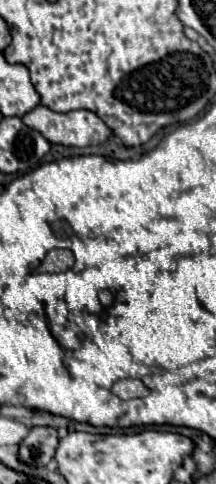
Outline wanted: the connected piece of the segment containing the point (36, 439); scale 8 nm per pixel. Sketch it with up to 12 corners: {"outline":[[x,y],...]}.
{"outline":[[36,426],[20,444],[20,458],[46,466],[58,446],[52,426]]}

